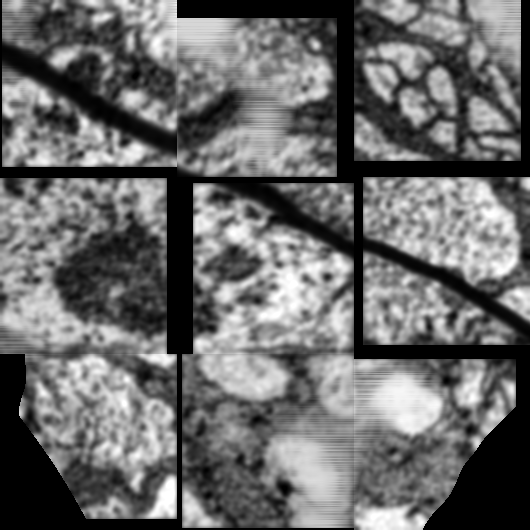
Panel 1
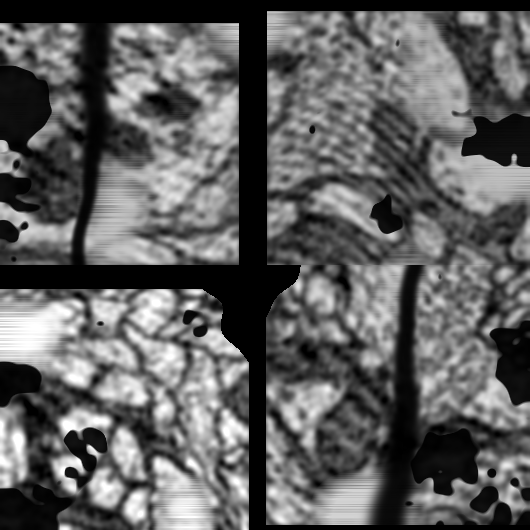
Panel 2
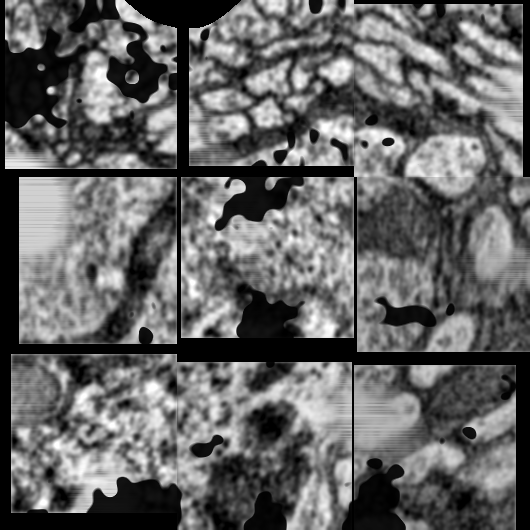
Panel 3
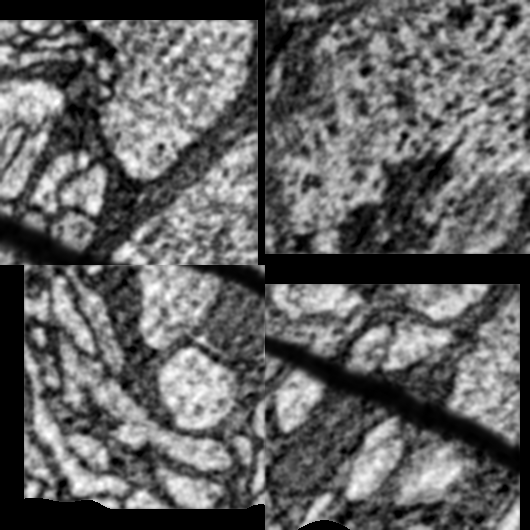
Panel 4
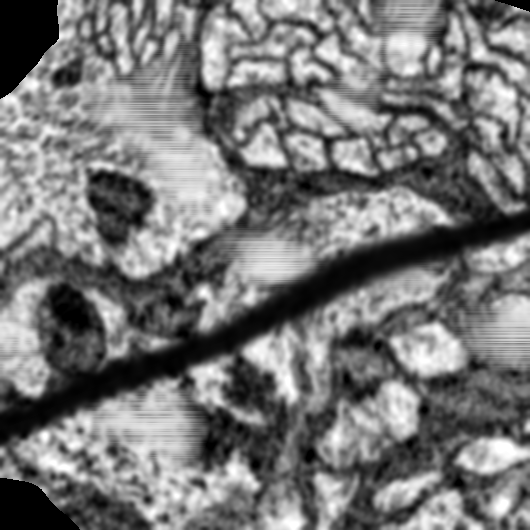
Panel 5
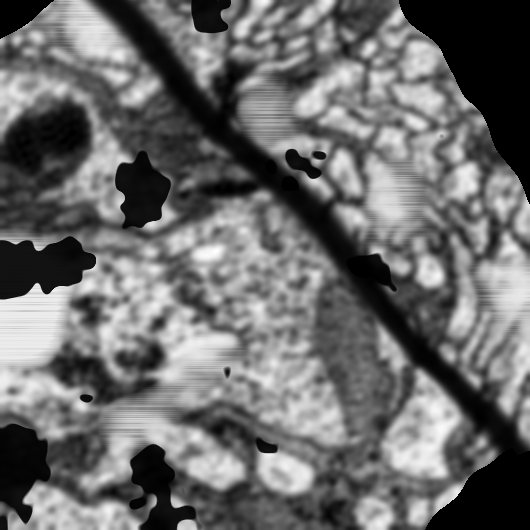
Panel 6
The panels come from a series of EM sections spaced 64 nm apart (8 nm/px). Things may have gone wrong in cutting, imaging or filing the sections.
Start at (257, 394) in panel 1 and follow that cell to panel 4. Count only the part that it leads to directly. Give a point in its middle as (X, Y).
(413, 339)

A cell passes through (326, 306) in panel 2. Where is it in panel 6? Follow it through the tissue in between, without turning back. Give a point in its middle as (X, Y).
(35, 36)

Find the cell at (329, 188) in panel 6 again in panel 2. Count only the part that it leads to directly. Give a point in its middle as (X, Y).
(102, 486)

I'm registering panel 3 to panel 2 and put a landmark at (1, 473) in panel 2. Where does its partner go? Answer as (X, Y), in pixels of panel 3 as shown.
(156, 182)

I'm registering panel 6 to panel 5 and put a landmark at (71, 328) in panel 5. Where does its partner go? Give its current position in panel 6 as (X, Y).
(48, 137)

